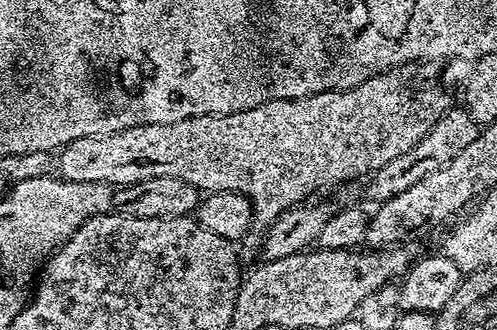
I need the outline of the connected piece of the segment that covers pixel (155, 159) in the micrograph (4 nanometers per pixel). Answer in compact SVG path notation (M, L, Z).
M414 60L408 64L398 64L384 72L373 74L373 78L369 78L360 84L354 84L351 88L340 88L333 92L322 92L321 94L313 94L305 98L293 98L292 100L270 100L264 104L253 106L249 110L241 110L233 114L194 116L172 124L146 124L145 126L133 126L129 130L121 130L120 132L77 138L58 149L57 172L62 179L69 182L101 182L112 186L135 184L138 180L140 183L147 181L149 178L161 178L162 176L181 178L181 182L189 182L194 185L198 185L199 180L219 180L219 184L217 184L218 191L236 192L251 200L251 208L255 211L254 227L263 230L270 227L271 223L286 208L293 208L304 203L310 197L307 196L310 192L315 192L318 188L325 187L326 184L343 184L346 180L357 179L358 176L363 176L362 178L370 177L371 173L377 171L381 166L385 166L385 162L391 161L392 158L397 158L400 154L405 154L405 150L413 150L415 143L421 138L425 138L425 134L429 134L429 130L433 130L435 123L446 114L448 108L452 107L453 104L453 100L447 97L447 88L443 85L442 78L439 77L439 68L440 65L435 62Z

